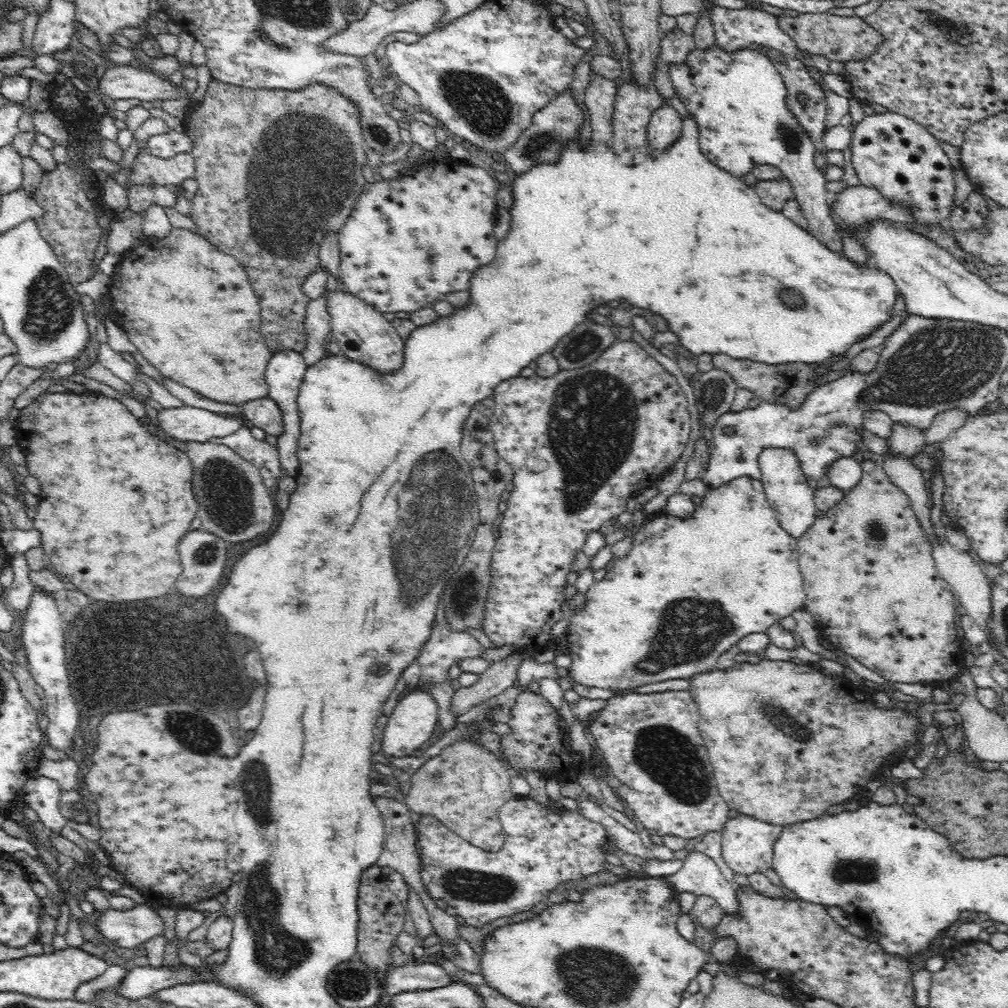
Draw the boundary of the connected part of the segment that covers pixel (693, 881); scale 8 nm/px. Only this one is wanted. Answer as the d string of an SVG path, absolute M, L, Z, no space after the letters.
M696 850L689 853L683 861L683 867L666 879L680 893L692 892L697 896L712 897L729 912L729 916L737 914L736 887L721 873L716 861L707 854Z

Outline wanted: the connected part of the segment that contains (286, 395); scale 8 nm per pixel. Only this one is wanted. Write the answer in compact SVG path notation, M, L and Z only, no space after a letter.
M281 348L272 355L265 370L265 379L269 386L269 398L275 400L283 412L284 434L278 437L278 453L280 453L280 463L287 474L296 477L300 470L300 459L298 459L298 440L300 440L300 418L299 406L297 406L297 394L299 386L303 381L305 370L310 366L306 359L292 349Z

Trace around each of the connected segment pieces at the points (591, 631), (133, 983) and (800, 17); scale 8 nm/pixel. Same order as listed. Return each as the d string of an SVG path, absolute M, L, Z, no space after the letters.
M740 477L730 484L711 488L703 497L702 504L695 506L695 511L685 519L672 515L654 515L648 522L642 525L634 536L632 550L626 558L618 558L604 580L594 584L586 596L588 596L588 608L584 614L573 615L572 628L567 628L568 644L564 647L572 658L572 668L569 670L570 678L586 688L602 688L610 692L635 691L636 688L647 684L670 681L672 679L684 679L690 681L693 676L700 673L709 673L716 668L718 659L739 643L742 637L752 633L768 634L769 628L780 622L797 610L805 610L805 584L797 552L797 538L794 538L785 528L782 528L779 518L775 515L773 507L766 499L766 491L761 479Z
M178 966L178 968L134 968L128 972L124 981L115 983L114 992L128 1001L152 998L164 989L185 983L191 984L197 978L197 974L190 967Z
M794 14L778 18L784 32L796 41L796 44L810 56L826 56L828 60L847 63L859 61L871 55L884 40L884 37L860 18L840 18L833 14Z

